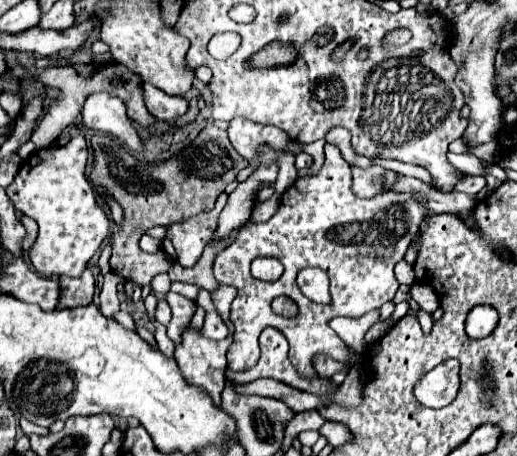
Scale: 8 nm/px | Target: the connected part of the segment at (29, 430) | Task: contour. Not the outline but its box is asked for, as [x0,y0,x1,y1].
[20,418,49,436]

